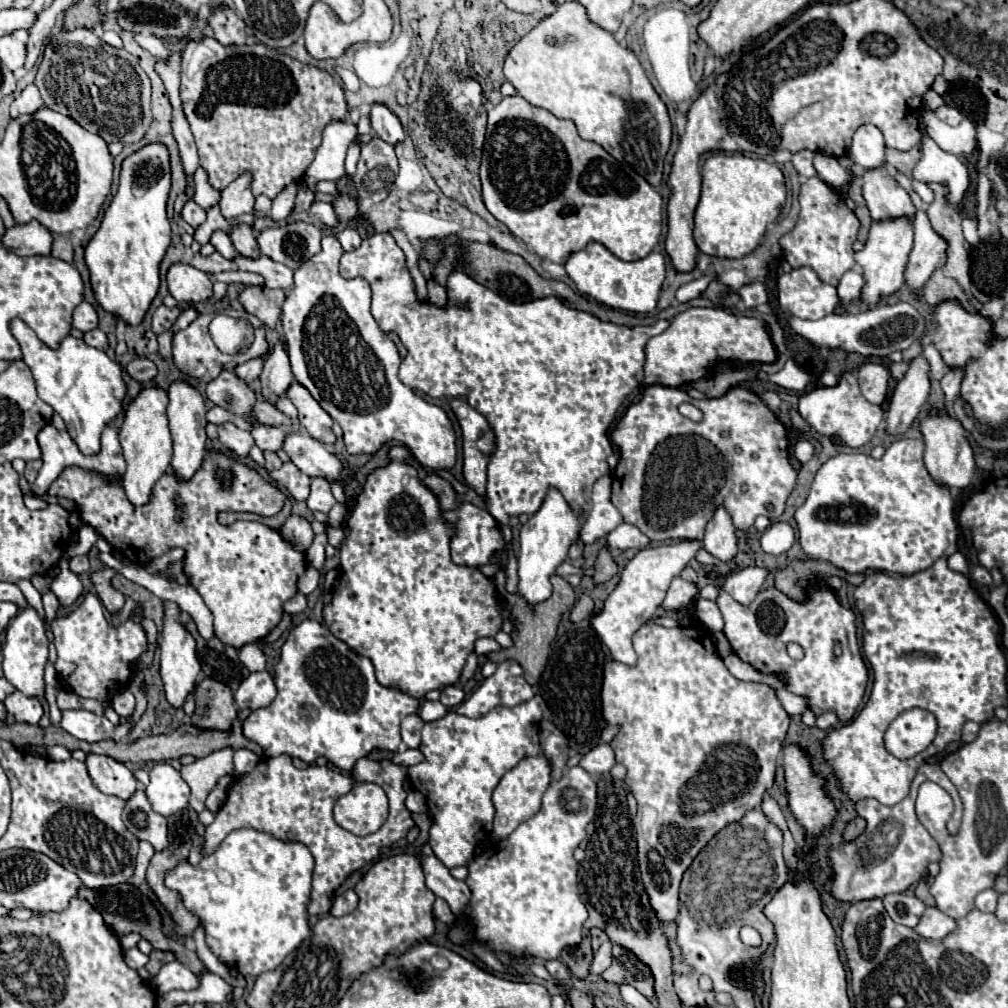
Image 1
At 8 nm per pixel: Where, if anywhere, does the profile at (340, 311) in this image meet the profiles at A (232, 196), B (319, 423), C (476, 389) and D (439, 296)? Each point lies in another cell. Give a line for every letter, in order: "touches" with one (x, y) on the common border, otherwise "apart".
A: apart
B: touches (315, 400)
C: touches (370, 291)
D: apart

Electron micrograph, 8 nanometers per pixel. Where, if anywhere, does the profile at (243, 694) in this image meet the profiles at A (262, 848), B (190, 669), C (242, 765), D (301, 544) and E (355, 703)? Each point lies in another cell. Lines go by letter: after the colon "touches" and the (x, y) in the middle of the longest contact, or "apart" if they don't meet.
A: apart
B: apart
C: apart
D: apart
E: touches (271, 701)

